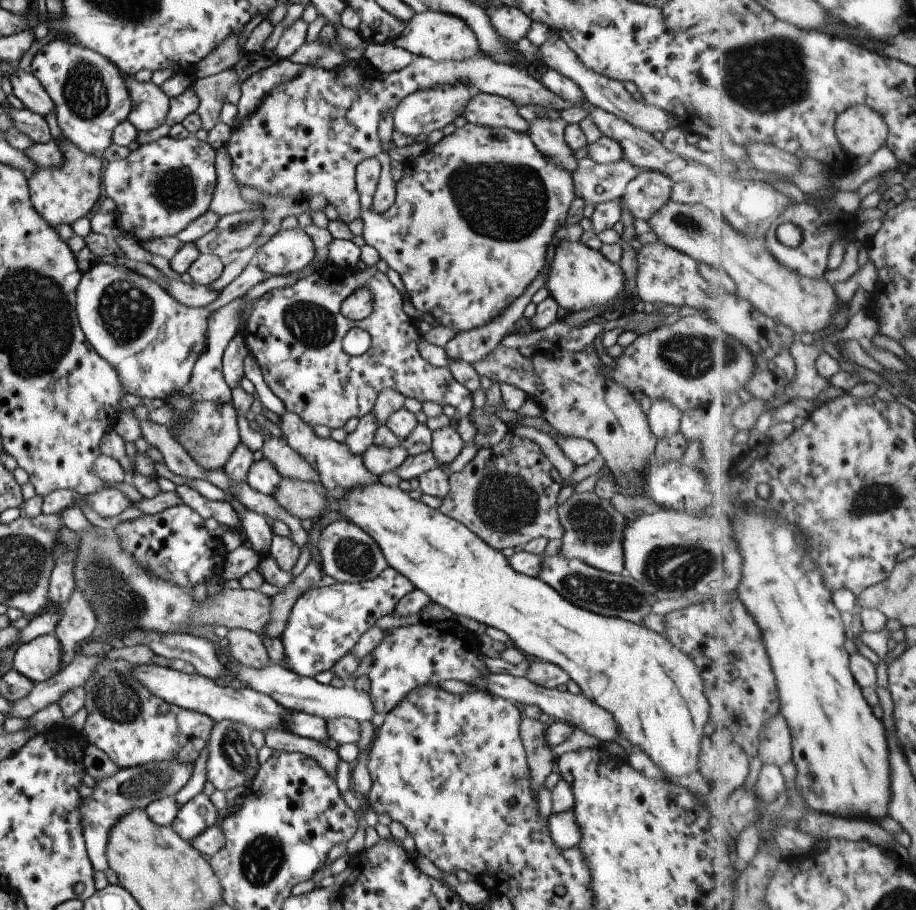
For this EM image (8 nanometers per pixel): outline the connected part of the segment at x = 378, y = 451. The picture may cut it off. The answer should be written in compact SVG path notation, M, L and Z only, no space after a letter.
M372 444L362 452L362 462L368 472L380 477L390 470L396 470L407 458L408 452L404 445L396 448L382 448Z

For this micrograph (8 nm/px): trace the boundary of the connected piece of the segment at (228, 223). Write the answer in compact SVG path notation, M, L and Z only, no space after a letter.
M264 206L256 210L242 210L236 214L226 214L218 219L218 224L204 236L195 240L199 252L226 258L232 252L244 250L252 244L264 224Z

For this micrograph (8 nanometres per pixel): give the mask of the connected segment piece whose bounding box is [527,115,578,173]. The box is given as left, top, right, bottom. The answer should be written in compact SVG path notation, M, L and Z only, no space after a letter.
M539 115L536 120L528 123L528 136L533 140L538 152L541 152L548 160L556 161L564 170L573 173L578 161L572 154L572 149L565 141L564 119L552 120Z

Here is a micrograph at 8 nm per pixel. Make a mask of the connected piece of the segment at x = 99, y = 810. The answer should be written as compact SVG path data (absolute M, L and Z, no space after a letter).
M158 760L120 769L118 774L97 780L92 788L92 798L82 797L80 814L82 814L82 834L88 858L95 870L108 872L110 869L106 858L106 846L112 826L132 810L145 809L148 804L161 798L176 796L190 780L195 764L180 764L178 760Z

